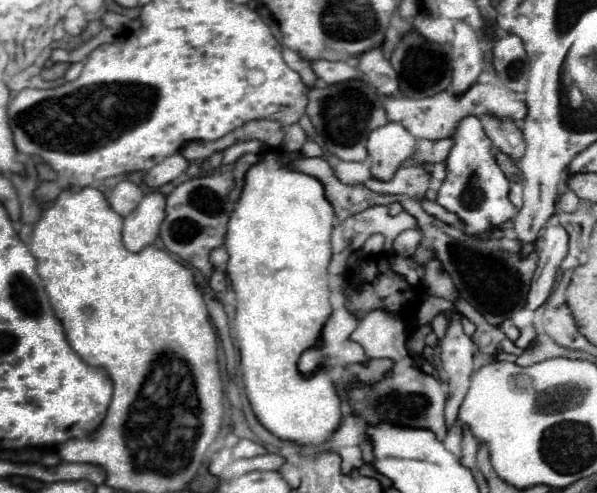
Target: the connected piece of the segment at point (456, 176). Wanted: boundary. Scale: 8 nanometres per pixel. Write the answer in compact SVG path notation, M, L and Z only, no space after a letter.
M476 116L464 118L454 136L454 144L446 158L446 178L438 190L436 202L456 212L464 220L464 232L474 236L486 236L488 228L508 228L508 220L516 216L516 208L508 198L510 180L496 164L492 154L492 142L484 134L484 128Z

